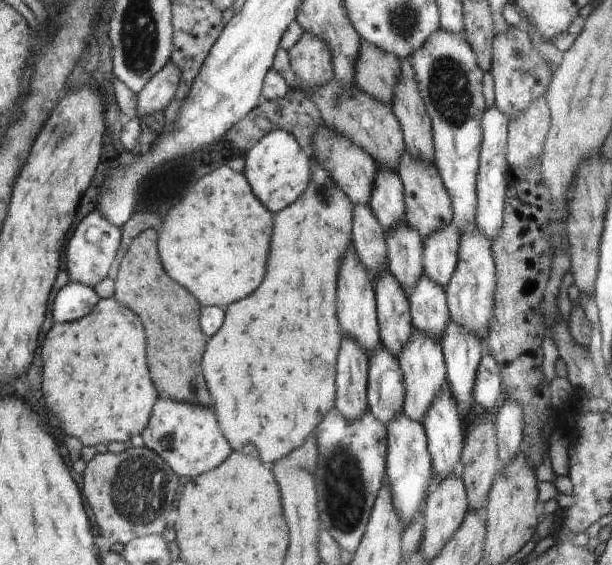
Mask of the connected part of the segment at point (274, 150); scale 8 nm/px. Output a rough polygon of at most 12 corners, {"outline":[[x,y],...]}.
{"outline":[[277,129],[250,148],[243,174],[272,214],[308,190],[312,161]]}

